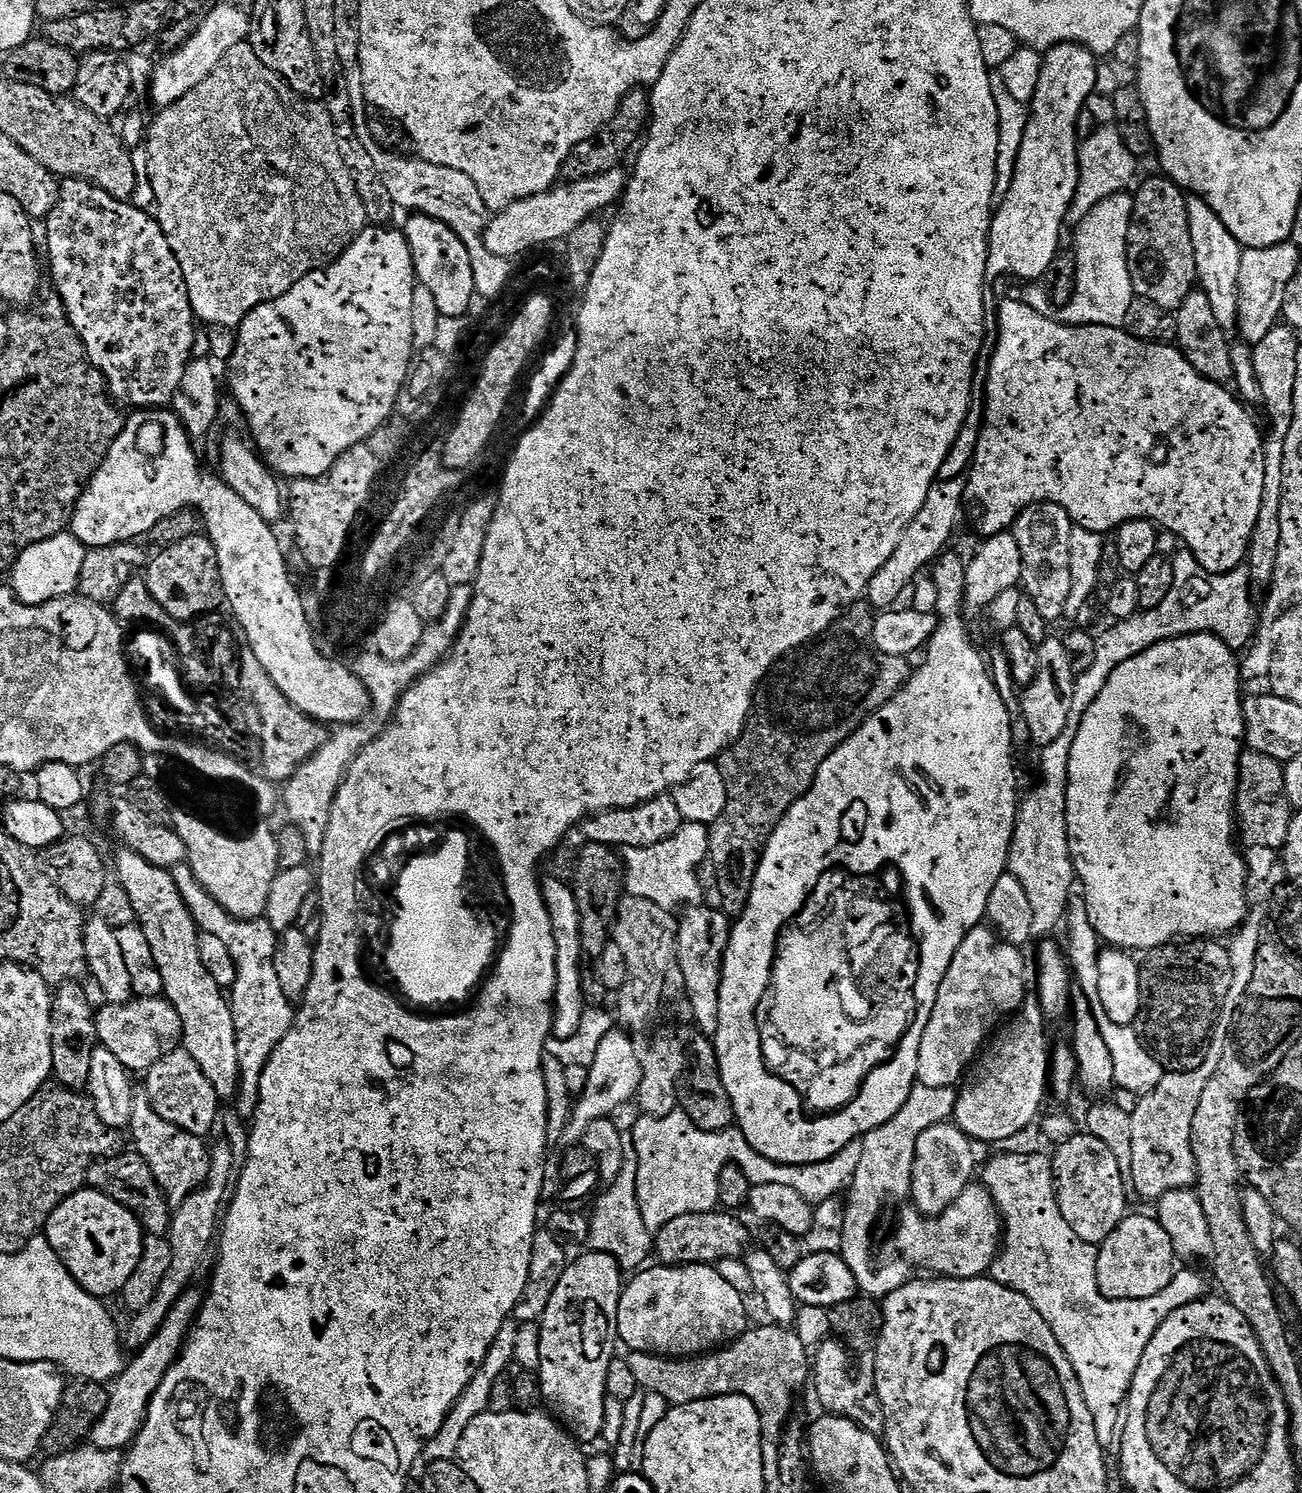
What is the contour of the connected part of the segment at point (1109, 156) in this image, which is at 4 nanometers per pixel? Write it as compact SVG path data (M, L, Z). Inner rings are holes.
M1115 126L1093 127L1089 136L1083 137L1078 144L1078 190L1070 202L1070 210L1064 219L1065 225L1075 226L1106 198L1125 191L1128 183L1136 176L1137 157L1126 150L1126 142L1122 142L1122 134L1118 134Z

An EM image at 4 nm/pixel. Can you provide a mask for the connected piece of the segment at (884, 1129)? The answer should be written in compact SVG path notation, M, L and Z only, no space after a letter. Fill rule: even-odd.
M917 1082L910 1090L910 1098L906 1098L902 1110L898 1110L894 1118L870 1130L862 1138L862 1159L858 1162L858 1170L854 1170L852 1184L847 1188L844 1200L842 1246L839 1256L845 1260L857 1279L859 1291L869 1298L889 1296L910 1279L907 1263L884 1264L881 1268L872 1264L872 1235L876 1232L876 1223L879 1222L887 1204L892 1204L895 1200L909 1199L918 1138L922 1138L922 1133L930 1130L930 1126L938 1126L953 1119L956 1093L956 1088L926 1086Z

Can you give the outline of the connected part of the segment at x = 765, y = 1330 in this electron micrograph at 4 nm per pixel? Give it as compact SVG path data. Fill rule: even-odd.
M765 1322L761 1328L749 1327L744 1335L733 1340L731 1344L713 1350L704 1355L691 1358L673 1358L670 1356L656 1356L653 1352L632 1352L627 1357L629 1366L634 1372L639 1387L645 1393L653 1392L662 1394L662 1398L670 1406L689 1404L690 1402L702 1402L706 1398L718 1398L719 1396L745 1396L754 1402L754 1406L760 1415L762 1430L762 1462L765 1473L772 1474L776 1471L779 1462L780 1443L784 1432L768 1430L769 1424L776 1424L776 1420L790 1420L792 1403L796 1400L796 1391L810 1380L810 1349L802 1344L798 1334L791 1327L780 1327L773 1322Z

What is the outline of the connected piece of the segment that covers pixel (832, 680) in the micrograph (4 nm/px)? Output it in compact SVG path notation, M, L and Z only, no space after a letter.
M857 602L851 604L811 644L805 644L804 647L789 652L783 660L776 663L772 667L771 672L765 676L763 684L756 690L756 697L752 700L752 713L748 716L747 724L744 725L743 734L726 751L720 753L718 757L720 773L722 778L726 778L726 810L722 810L722 816L714 821L708 829L708 860L710 864L716 867L716 876L720 879L720 901L718 901L718 907L728 917L729 921L735 922L739 920L746 910L746 902L750 902L750 890L754 886L756 867L760 864L762 854L766 850L766 846L770 842L778 822L782 822L786 810L790 810L790 806L794 806L794 802L798 802L798 798L802 798L810 790L810 786L814 782L822 762L826 762L826 758L830 758L830 754L834 754L834 750L838 750L838 746L842 746L842 742L846 742L846 738L853 736L864 725L864 720L867 716L874 715L879 708L886 706L886 702L893 700L904 688L904 683L912 677L913 665L908 665L909 661L905 657L882 654L874 646L874 622L876 617L877 613L869 603Z

